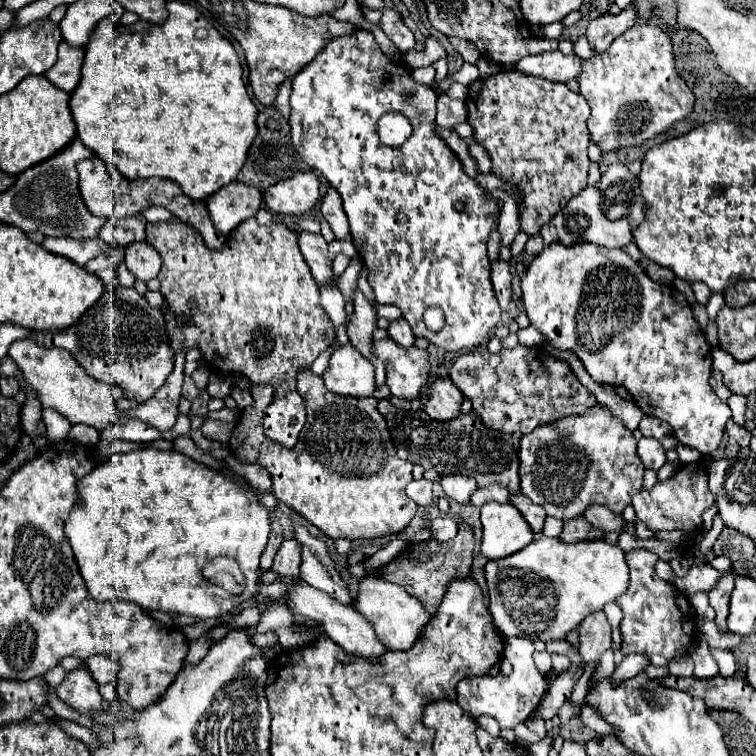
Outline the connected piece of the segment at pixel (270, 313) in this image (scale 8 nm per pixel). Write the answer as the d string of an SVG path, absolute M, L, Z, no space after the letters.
M171 219L171 221L165 221L165 223L149 223L149 225L147 225L147 243L149 243L151 247L155 247L155 249L159 251L159 255L161 255L161 259L163 259L163 267L161 267L157 279L161 281L159 291L161 291L161 295L165 297L167 307L171 305L171 309L173 309L175 313L187 313L189 319L191 319L191 323L183 327L183 325L179 325L177 321L173 321L171 315L163 313L163 315L165 315L165 325L167 325L167 337L169 337L169 343L171 343L173 351L177 351L177 349L181 349L181 351L191 351L191 349L197 345L197 349L199 349L201 355L203 355L205 365L207 365L211 371L223 373L223 375L239 373L239 375L245 375L247 379L251 379L253 383L271 383L271 385L273 385L273 400L269 403L269 407L263 411L263 431L265 431L265 435L267 435L269 439L273 439L275 443L281 443L283 447L291 449L291 447L297 443L297 435L299 435L299 431L301 431L301 427L303 427L303 423L305 423L305 401L303 401L303 397L299 395L299 391L295 389L295 385L297 385L297 371L311 367L311 363L313 363L325 349L329 349L329 347L335 345L335 327L333 327L329 315L325 313L325 309L323 309L321 303L319 303L319 287L317 287L317 283L313 281L313 275L311 275L311 271L309 271L309 267L307 267L307 263L305 263L305 259L303 259L303 255L301 255L301 251L299 251L297 235L293 235L293 231L291 231L289 227L285 227L283 223L259 225L255 219L249 219L249 221L241 223L241 225L227 237L227 241L225 241L225 245L223 245L221 249L211 251L211 249L203 243L203 237L201 237L191 225L183 223L181 219Z

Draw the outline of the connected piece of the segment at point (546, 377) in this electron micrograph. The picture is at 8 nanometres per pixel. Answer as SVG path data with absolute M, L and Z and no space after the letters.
M517 345L513 349L501 349L499 353L463 353L453 363L449 377L471 401L481 423L503 433L527 435L539 425L585 413L595 403L593 393L579 383L565 361L553 359L545 349L535 347Z

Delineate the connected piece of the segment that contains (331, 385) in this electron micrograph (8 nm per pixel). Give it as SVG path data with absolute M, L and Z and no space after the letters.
M351 343L337 347L323 373L329 391L349 397L371 397L375 391L373 363L363 357Z

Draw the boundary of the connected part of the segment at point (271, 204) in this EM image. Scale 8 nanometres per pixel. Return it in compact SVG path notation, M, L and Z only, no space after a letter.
M297 173L265 191L267 209L283 215L303 215L319 201L319 179L315 173Z

